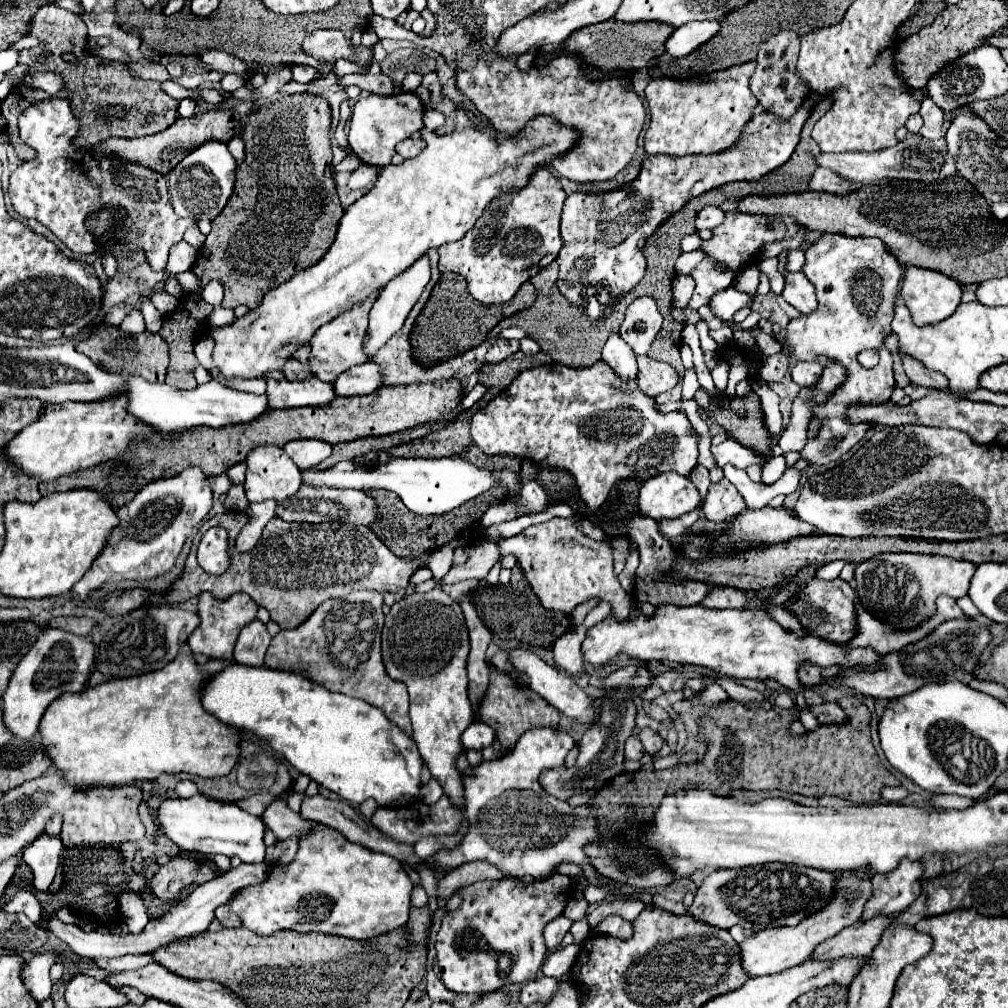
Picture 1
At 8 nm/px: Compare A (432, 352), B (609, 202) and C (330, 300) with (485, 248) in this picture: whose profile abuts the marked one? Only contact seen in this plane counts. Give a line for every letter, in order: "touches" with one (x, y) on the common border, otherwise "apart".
A: touches (474, 297)
B: touches (559, 228)
C: touches (489, 202)

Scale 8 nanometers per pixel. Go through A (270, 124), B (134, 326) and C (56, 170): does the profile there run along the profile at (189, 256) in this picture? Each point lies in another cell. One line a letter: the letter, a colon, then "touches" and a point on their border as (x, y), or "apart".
A: touches (196, 260)
B: apart
C: touches (169, 250)

